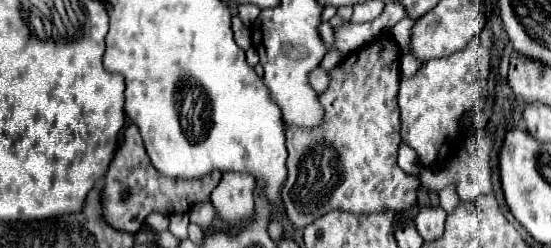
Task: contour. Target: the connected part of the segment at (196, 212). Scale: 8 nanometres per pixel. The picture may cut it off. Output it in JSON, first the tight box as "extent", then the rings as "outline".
{"extent":[190,202,216,228],"outline":[[[210,202],[206,204],[198,204],[190,210],[190,222],[202,226],[202,228],[212,228],[212,222],[216,218],[216,210]]]}

